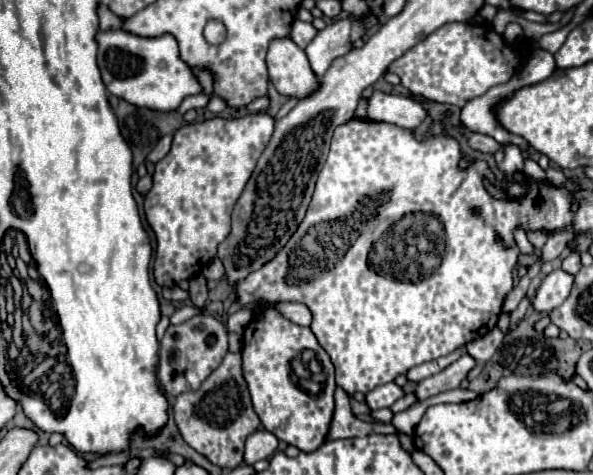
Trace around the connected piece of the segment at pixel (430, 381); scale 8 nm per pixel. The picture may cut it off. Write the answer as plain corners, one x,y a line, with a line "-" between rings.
463,355
455,363
451,363
447,369
443,369
441,373
419,381
417,389
415,389
417,401
423,401
427,397
433,397
433,395
449,391
449,389
457,389
461,385
461,381
467,377
469,369
473,369
475,363
477,361
471,355

